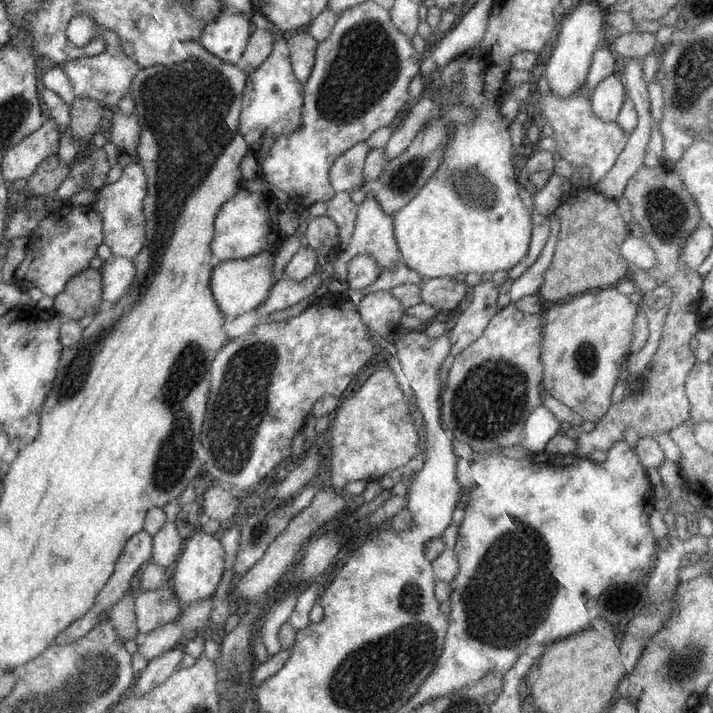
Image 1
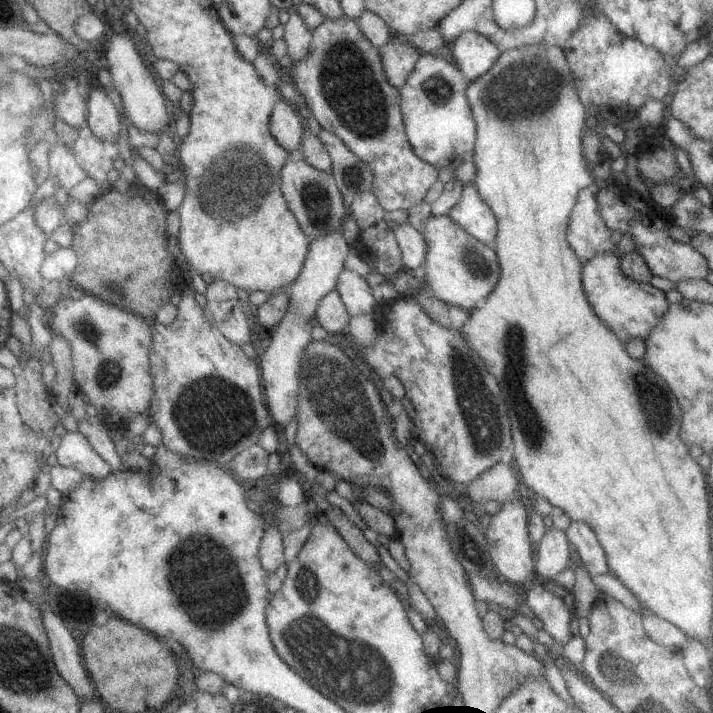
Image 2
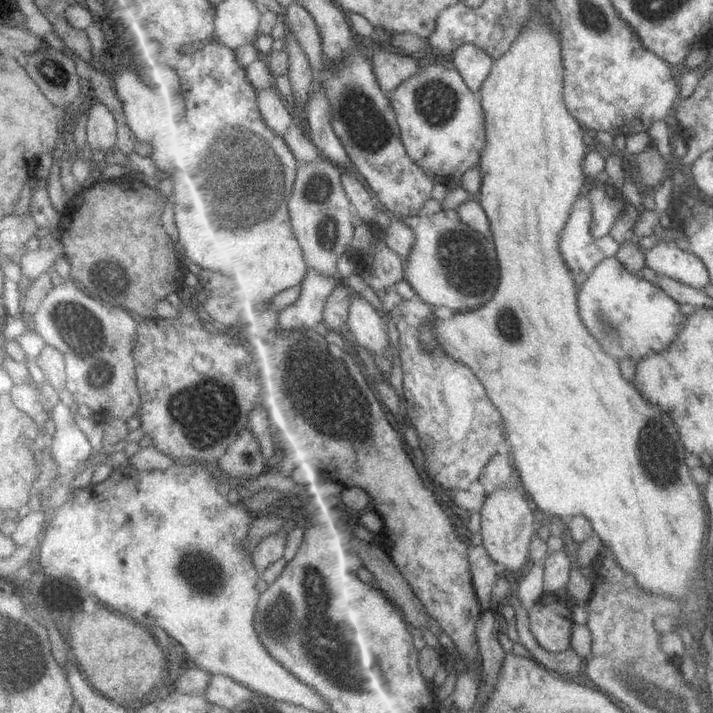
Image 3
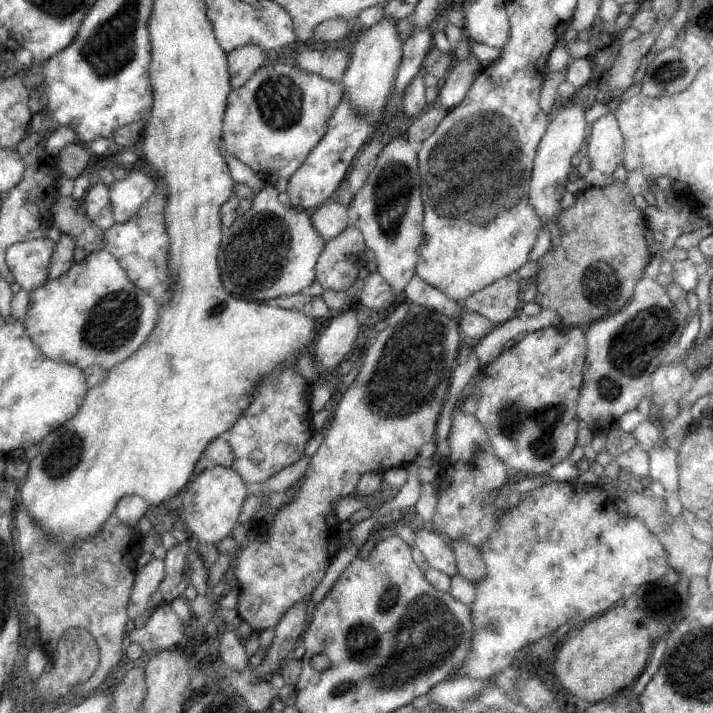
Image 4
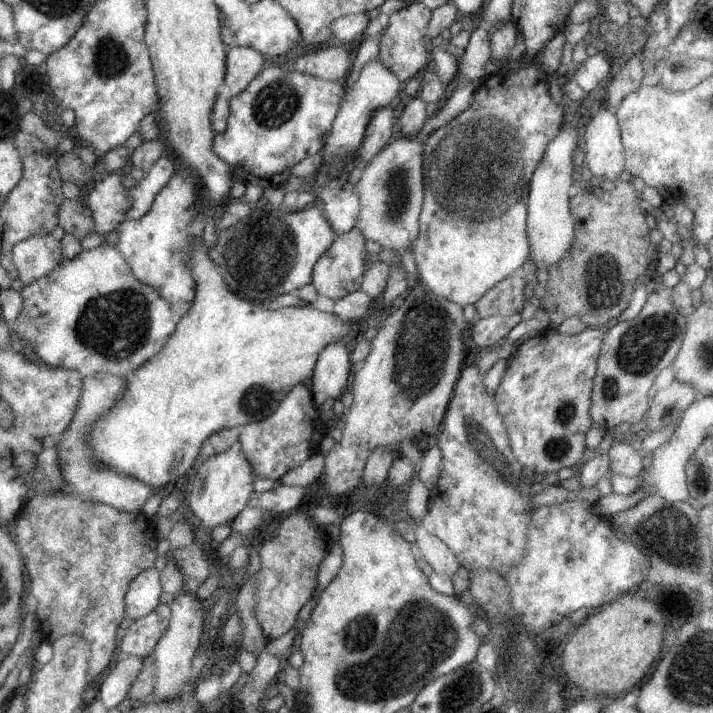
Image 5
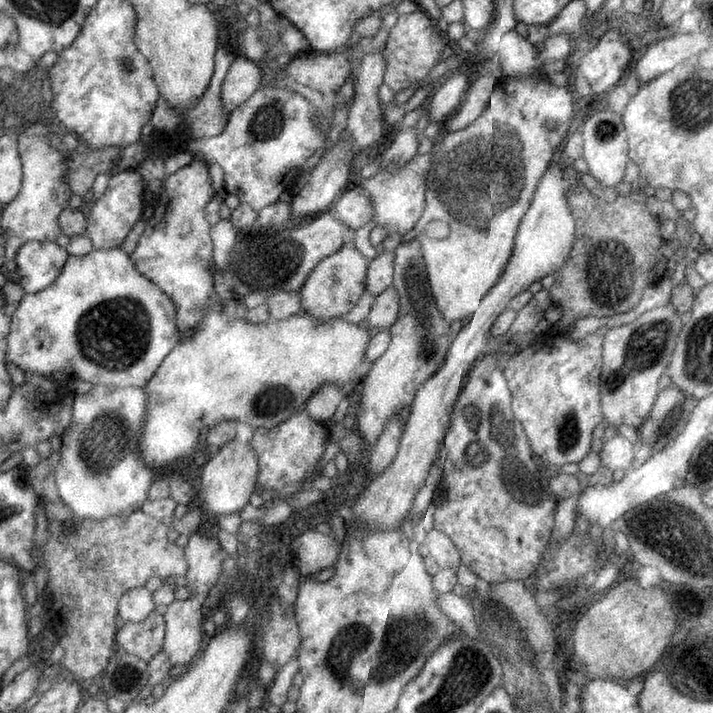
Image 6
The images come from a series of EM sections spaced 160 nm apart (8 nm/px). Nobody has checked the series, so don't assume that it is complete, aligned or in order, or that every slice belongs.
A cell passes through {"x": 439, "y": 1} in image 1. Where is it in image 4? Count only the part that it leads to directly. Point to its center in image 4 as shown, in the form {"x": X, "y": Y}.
{"x": 486, "y": 21}

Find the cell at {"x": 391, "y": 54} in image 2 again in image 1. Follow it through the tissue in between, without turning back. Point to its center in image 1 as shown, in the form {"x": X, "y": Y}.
{"x": 301, "y": 49}

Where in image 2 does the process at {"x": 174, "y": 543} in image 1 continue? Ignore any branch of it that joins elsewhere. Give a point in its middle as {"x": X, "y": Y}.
{"x": 552, "y": 556}

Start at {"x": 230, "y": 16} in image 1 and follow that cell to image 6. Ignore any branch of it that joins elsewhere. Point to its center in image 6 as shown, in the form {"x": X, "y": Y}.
{"x": 244, "y": 77}

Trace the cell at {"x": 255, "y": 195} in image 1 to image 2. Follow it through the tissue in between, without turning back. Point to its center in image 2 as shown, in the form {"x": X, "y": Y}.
{"x": 472, "y": 213}

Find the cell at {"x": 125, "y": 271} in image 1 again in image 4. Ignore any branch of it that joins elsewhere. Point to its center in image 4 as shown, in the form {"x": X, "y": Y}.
{"x": 93, "y": 316}

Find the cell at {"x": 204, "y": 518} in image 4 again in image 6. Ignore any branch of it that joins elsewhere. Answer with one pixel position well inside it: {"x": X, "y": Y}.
{"x": 227, "y": 481}

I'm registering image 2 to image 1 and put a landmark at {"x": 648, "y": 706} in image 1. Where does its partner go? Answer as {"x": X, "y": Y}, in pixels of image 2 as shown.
{"x": 70, "y": 698}

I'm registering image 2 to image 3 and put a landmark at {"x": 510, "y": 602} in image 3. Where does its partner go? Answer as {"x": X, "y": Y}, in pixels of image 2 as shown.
{"x": 508, "y": 596}

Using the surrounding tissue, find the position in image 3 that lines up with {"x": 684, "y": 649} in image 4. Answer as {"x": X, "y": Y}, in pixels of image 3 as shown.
{"x": 26, "y": 643}

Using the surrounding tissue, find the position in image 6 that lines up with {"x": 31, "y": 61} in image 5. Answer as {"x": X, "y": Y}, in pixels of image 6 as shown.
{"x": 30, "y": 69}

